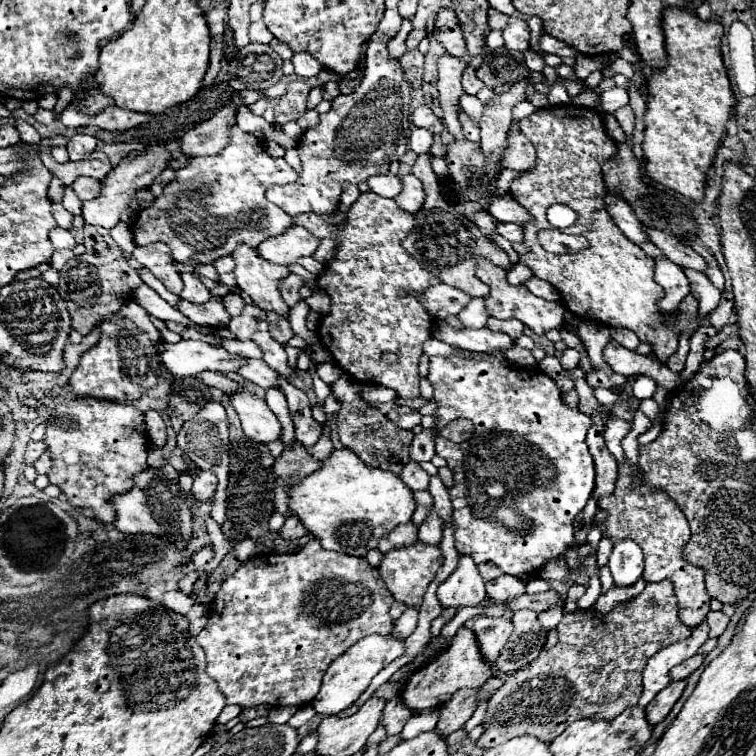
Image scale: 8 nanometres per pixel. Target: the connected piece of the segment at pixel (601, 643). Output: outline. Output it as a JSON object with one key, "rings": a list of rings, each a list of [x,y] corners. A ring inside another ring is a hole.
{"rings":[[[649,582],[645,590],[633,600],[617,604],[611,612],[603,614],[597,608],[575,610],[565,614],[557,626],[559,642],[551,650],[543,650],[539,658],[525,668],[507,676],[501,690],[489,700],[487,714],[483,720],[483,736],[477,746],[483,750],[495,748],[517,736],[535,736],[543,742],[553,742],[573,720],[581,718],[615,718],[623,710],[637,706],[643,694],[643,670],[647,660],[661,648],[685,640],[691,636],[691,628],[679,620],[677,598],[673,594],[673,582]]]}

